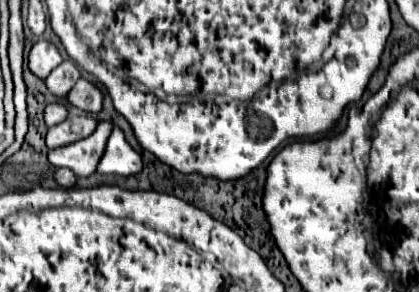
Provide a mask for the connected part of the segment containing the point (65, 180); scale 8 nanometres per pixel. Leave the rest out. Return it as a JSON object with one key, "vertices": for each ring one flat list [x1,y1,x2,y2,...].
{"vertices":[[61,168,61,170,57,170,57,182,59,182,63,188,73,188,75,182,77,182,77,176,75,176,71,170]]}

